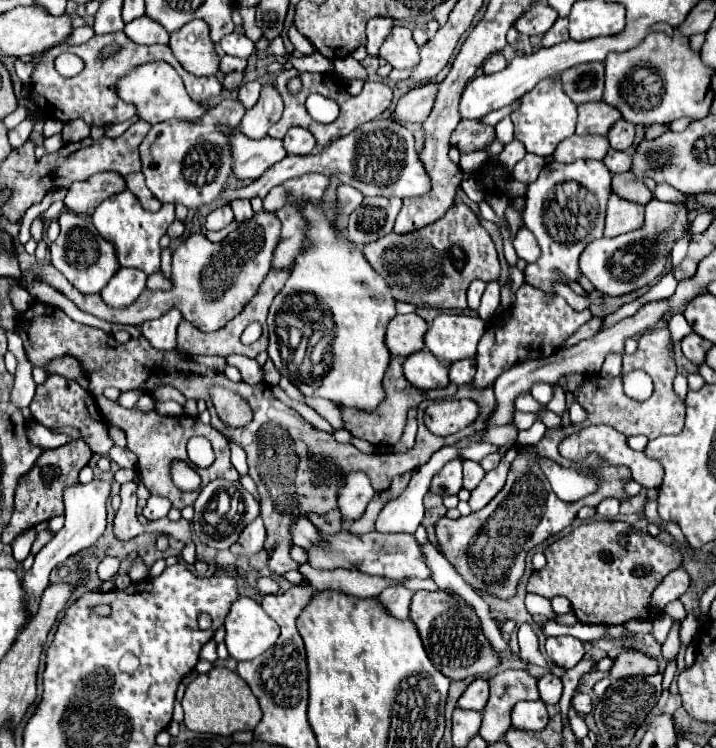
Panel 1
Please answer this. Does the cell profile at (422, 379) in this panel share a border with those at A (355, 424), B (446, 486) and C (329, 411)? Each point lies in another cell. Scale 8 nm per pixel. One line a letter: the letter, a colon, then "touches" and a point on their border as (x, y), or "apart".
A: touches (407, 379)
B: apart
C: apart

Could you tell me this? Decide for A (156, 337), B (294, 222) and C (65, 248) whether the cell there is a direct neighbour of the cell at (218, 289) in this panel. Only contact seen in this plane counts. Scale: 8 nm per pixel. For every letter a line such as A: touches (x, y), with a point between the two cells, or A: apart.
A: touches (164, 313)
B: touches (277, 240)
C: touches (71, 283)

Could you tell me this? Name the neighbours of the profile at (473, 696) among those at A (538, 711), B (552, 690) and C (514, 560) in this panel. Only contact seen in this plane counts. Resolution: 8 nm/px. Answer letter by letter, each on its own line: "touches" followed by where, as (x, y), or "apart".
A: apart
B: apart
C: apart

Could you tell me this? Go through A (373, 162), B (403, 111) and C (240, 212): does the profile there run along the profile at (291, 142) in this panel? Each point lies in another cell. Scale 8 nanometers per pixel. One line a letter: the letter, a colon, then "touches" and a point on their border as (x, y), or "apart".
A: touches (301, 154)
B: apart
C: apart

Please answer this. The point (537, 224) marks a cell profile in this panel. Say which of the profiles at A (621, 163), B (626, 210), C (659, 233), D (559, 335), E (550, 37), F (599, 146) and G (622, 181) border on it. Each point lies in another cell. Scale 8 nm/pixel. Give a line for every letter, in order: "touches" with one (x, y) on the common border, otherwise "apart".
A: touches (607, 167)
B: touches (605, 214)
C: touches (583, 251)
D: touches (539, 289)
E: apart
F: touches (577, 159)
G: touches (610, 184)

